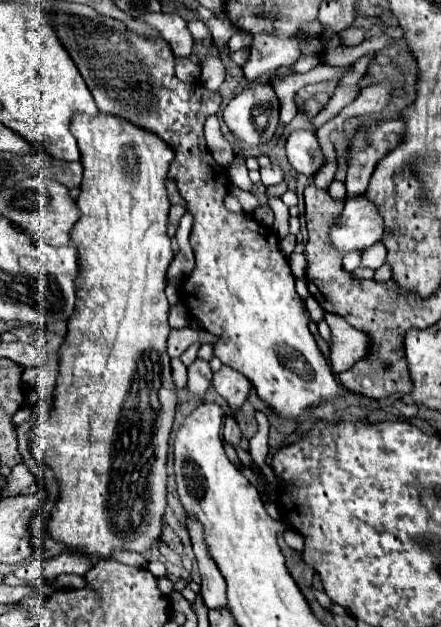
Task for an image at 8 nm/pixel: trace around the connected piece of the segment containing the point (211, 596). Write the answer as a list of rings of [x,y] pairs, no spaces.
[[[188,519],[188,531],[192,537],[192,545],[194,545],[194,555],[200,567],[200,575],[202,575],[202,599],[204,605],[208,609],[224,609],[226,607],[226,581],[222,579],[216,563],[210,559],[206,545],[202,541],[202,527],[194,521]]]

